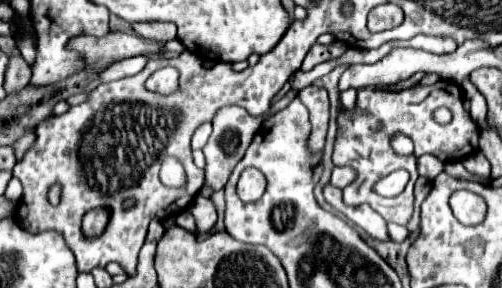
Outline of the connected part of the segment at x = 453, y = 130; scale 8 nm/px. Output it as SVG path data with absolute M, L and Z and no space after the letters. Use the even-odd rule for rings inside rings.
M438 80L432 86L414 86L402 92L384 92L378 88L364 88L358 92L358 112L354 118L348 112L340 112L338 116L338 138L334 146L334 166L350 166L356 170L356 180L348 184L344 194L344 204L360 206L370 204L386 222L406 226L414 212L414 182L416 182L416 160L422 154L434 154L442 162L462 160L468 152L478 148L478 126L464 110L464 94L458 84L450 84L446 80ZM446 106L452 112L450 124L438 124L434 120L434 112ZM364 110L370 110L372 116L364 116ZM396 134L404 134L414 142L414 152L408 156L400 156L392 150L392 138ZM404 168L410 172L410 180L404 192L396 198L382 198L372 192L374 182L384 178L386 174Z

